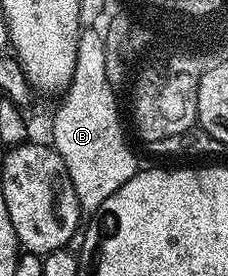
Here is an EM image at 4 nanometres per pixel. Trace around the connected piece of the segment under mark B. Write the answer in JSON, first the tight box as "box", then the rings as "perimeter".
{"box":[52,26,139,214],"perimeter":[[[97,26],[82,27],[79,34],[79,42],[75,50],[75,74],[71,74],[69,87],[65,89],[60,97],[61,105],[57,108],[57,113],[53,116],[53,140],[52,147],[63,158],[67,166],[67,174],[71,178],[71,186],[75,188],[75,198],[82,213],[92,214],[139,171],[137,156],[129,149],[129,144],[125,141],[125,132],[121,129],[121,112],[117,109],[117,96],[113,93],[113,84],[109,81],[109,58],[110,49],[107,47],[107,40],[101,37],[101,32]]]}

